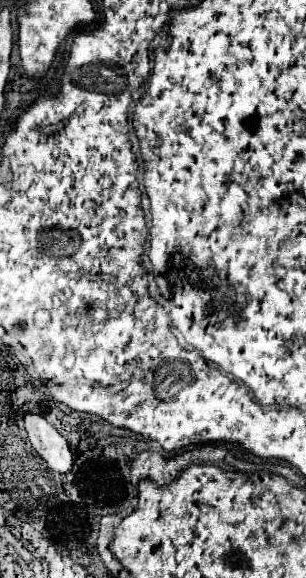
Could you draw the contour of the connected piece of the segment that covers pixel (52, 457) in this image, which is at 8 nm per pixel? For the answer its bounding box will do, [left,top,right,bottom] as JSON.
[24,412,74,472]

